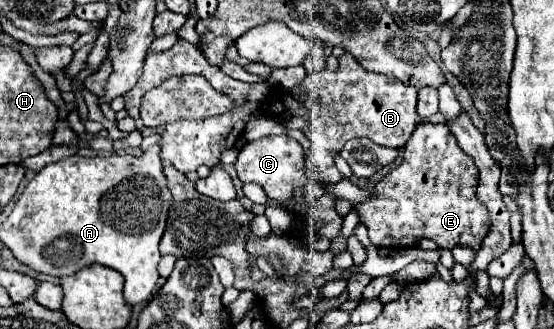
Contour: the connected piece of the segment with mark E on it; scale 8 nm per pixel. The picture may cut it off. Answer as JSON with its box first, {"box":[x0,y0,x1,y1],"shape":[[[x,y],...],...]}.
{"box":[355,121,491,251],"shape":[[[423,121],[415,127],[411,139],[403,147],[403,161],[393,171],[389,171],[377,185],[369,189],[369,199],[365,203],[357,203],[355,211],[359,219],[369,229],[369,239],[377,247],[387,249],[407,249],[419,245],[423,239],[433,239],[441,249],[455,249],[455,247],[471,247],[473,251],[481,249],[481,241],[489,233],[491,219],[485,205],[475,195],[479,171],[475,163],[459,149],[453,133],[447,129],[445,123],[431,123]]]}

